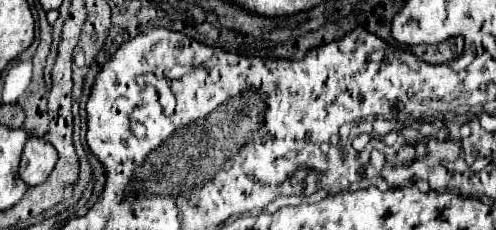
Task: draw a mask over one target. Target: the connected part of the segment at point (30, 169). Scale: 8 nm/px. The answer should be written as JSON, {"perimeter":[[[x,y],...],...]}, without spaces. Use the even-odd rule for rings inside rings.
{"perimeter":[[[28,138],[22,160],[20,160],[20,176],[28,186],[42,184],[56,166],[56,150],[46,142],[46,138]]]}

